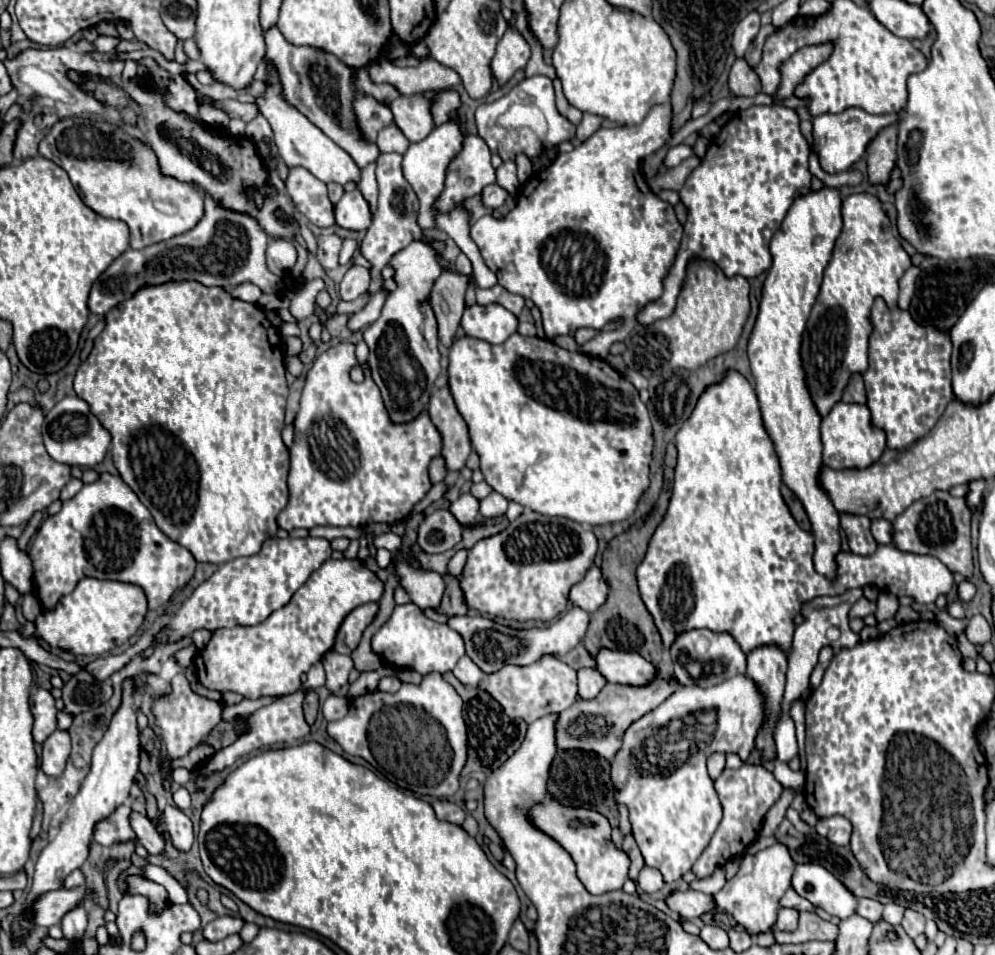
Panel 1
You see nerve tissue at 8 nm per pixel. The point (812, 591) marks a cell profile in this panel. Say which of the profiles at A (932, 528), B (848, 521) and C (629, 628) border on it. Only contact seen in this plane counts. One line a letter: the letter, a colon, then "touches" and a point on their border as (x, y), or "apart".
A: touches (923, 554)
B: touches (865, 555)
C: touches (639, 590)

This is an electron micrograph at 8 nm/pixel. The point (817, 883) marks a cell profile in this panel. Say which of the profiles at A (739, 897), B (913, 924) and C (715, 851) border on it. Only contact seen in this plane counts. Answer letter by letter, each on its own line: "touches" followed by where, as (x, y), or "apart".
A: touches (792, 875)
B: apart
C: apart

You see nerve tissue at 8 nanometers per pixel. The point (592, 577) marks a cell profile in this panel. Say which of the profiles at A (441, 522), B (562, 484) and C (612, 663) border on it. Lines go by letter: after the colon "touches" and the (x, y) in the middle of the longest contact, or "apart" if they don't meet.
A: apart
B: apart
C: apart

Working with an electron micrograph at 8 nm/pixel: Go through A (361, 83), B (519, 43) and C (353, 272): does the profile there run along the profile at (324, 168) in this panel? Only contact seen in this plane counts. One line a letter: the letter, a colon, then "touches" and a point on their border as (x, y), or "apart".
A: touches (309, 119)
B: apart
C: apart

